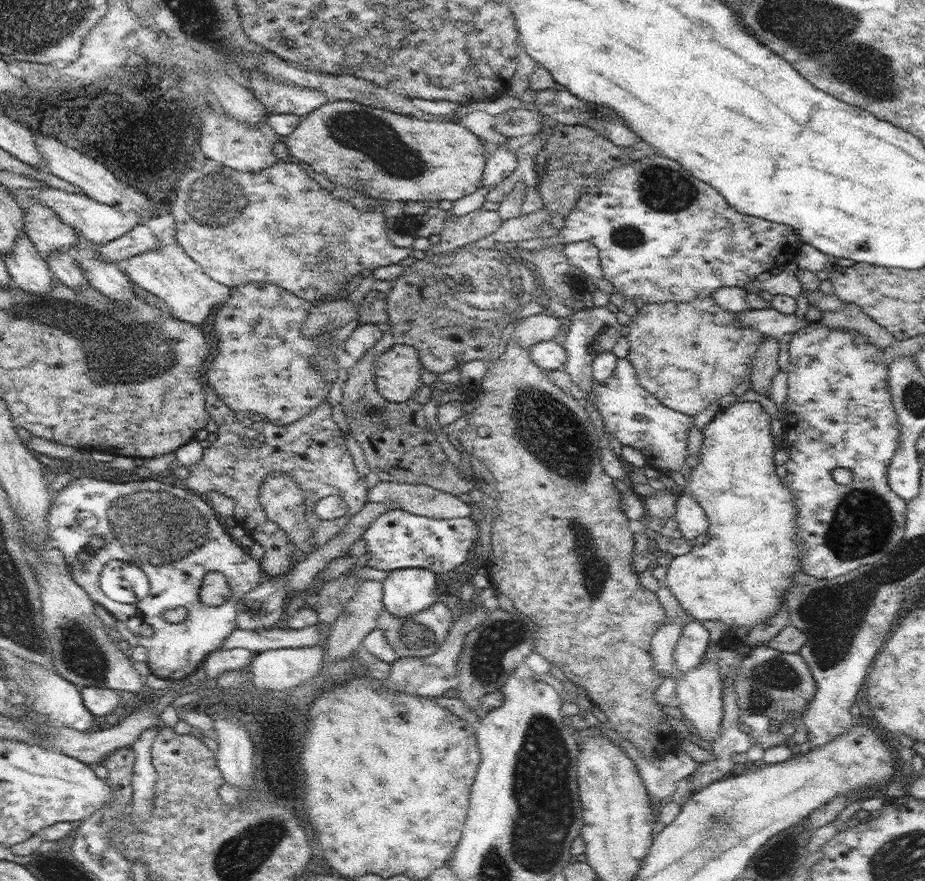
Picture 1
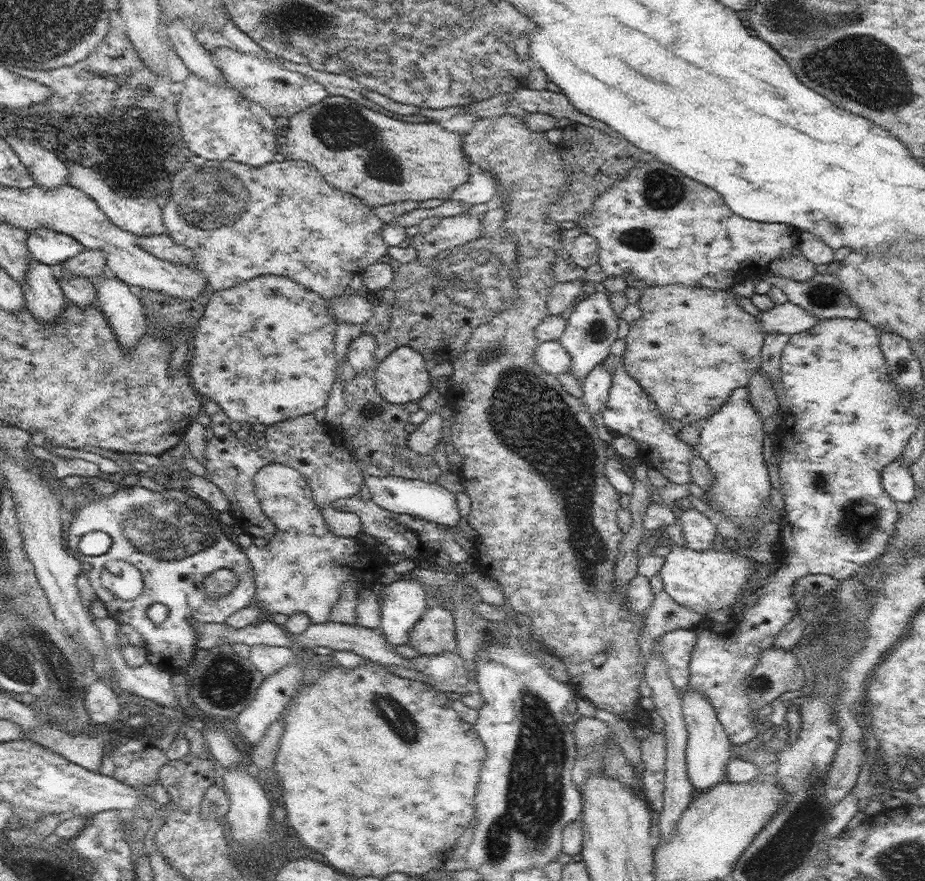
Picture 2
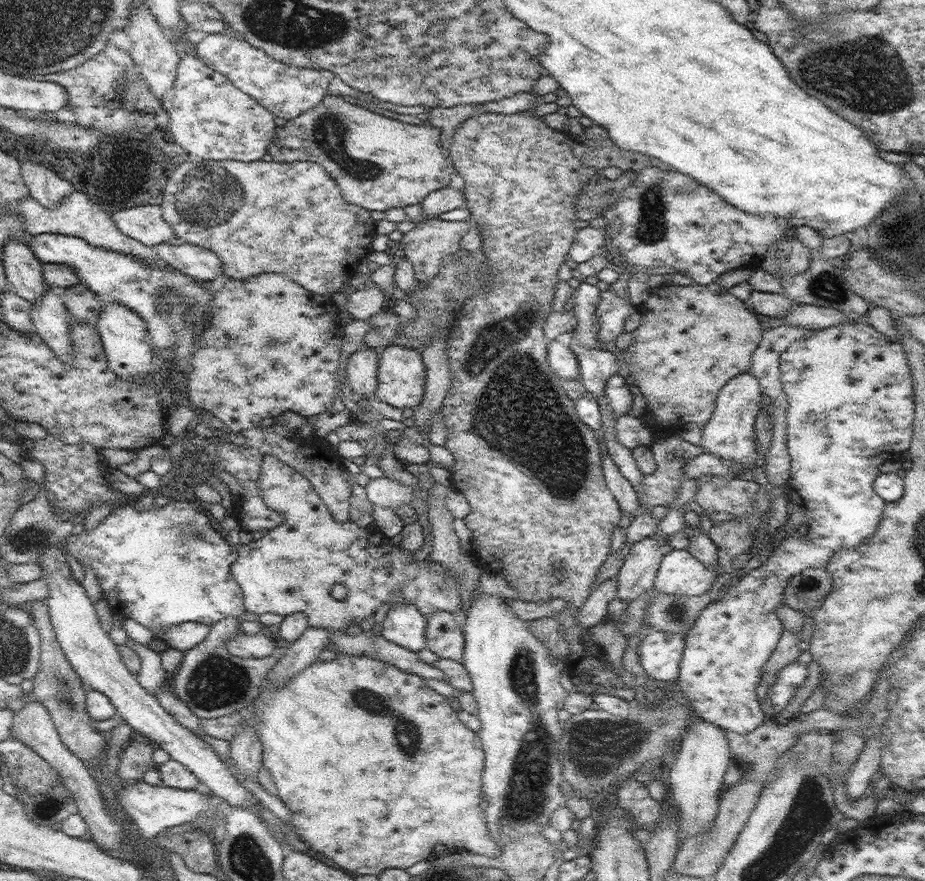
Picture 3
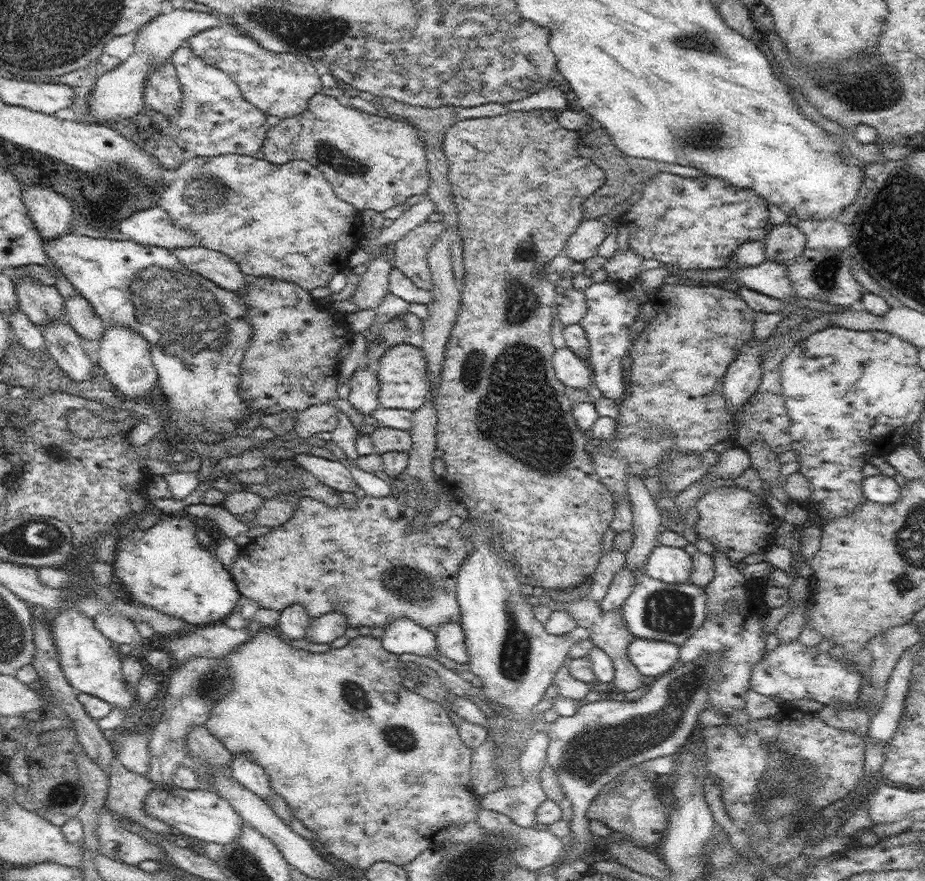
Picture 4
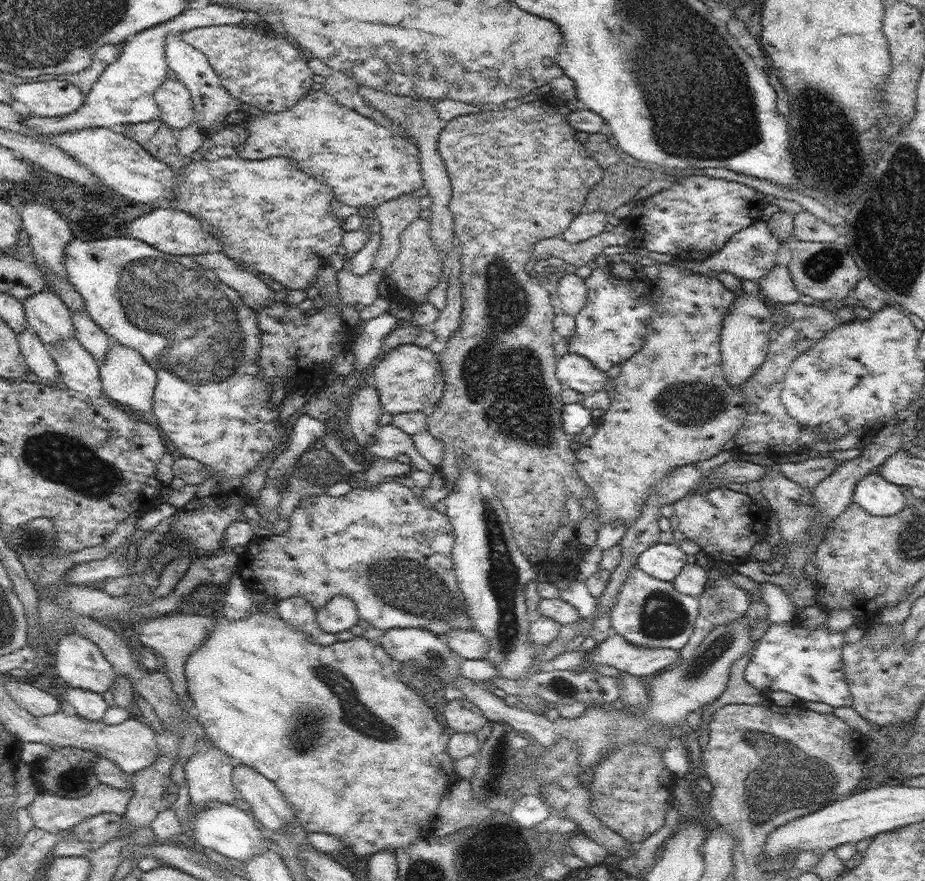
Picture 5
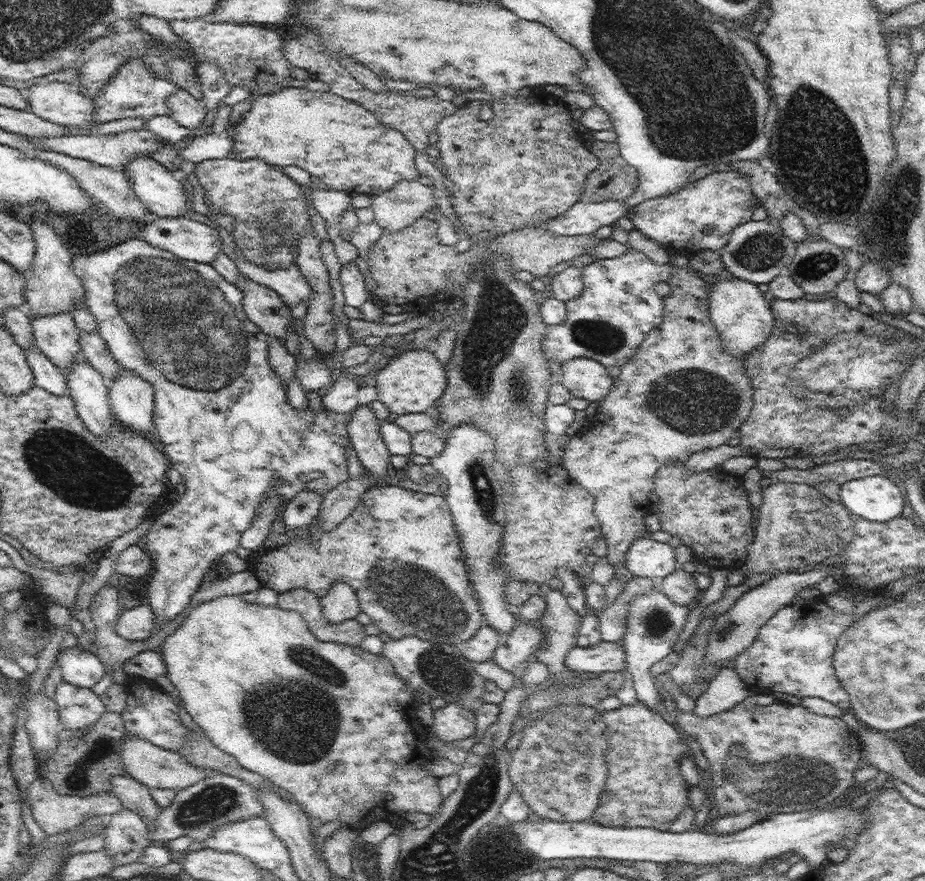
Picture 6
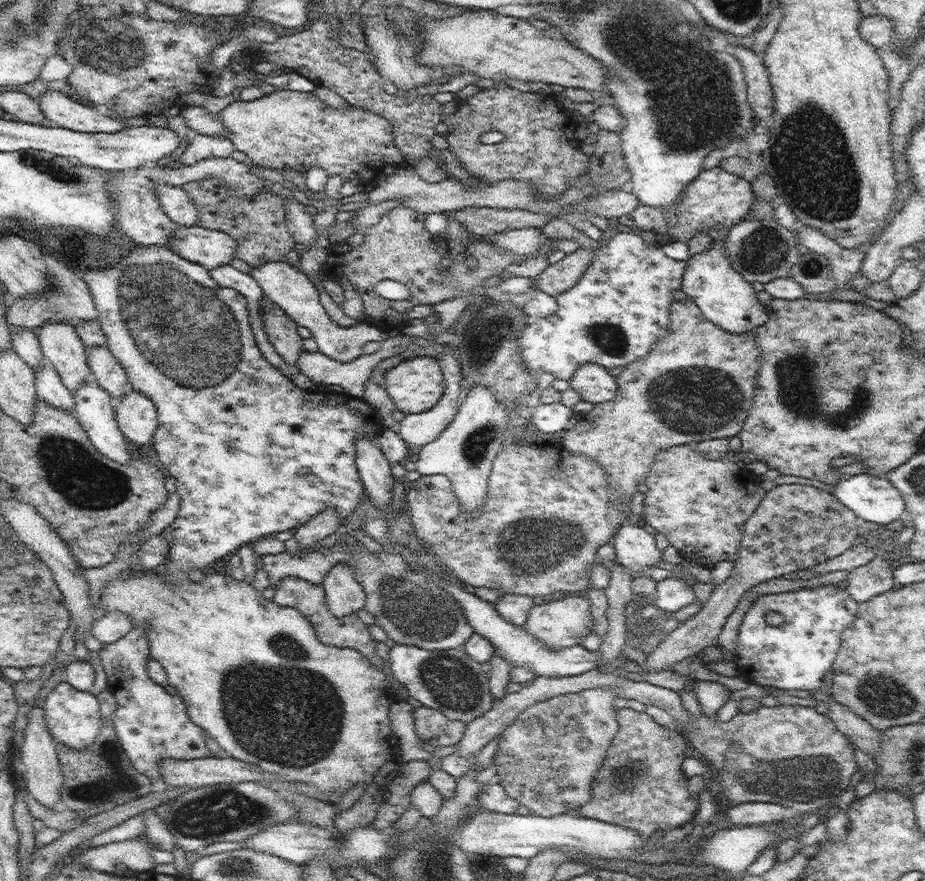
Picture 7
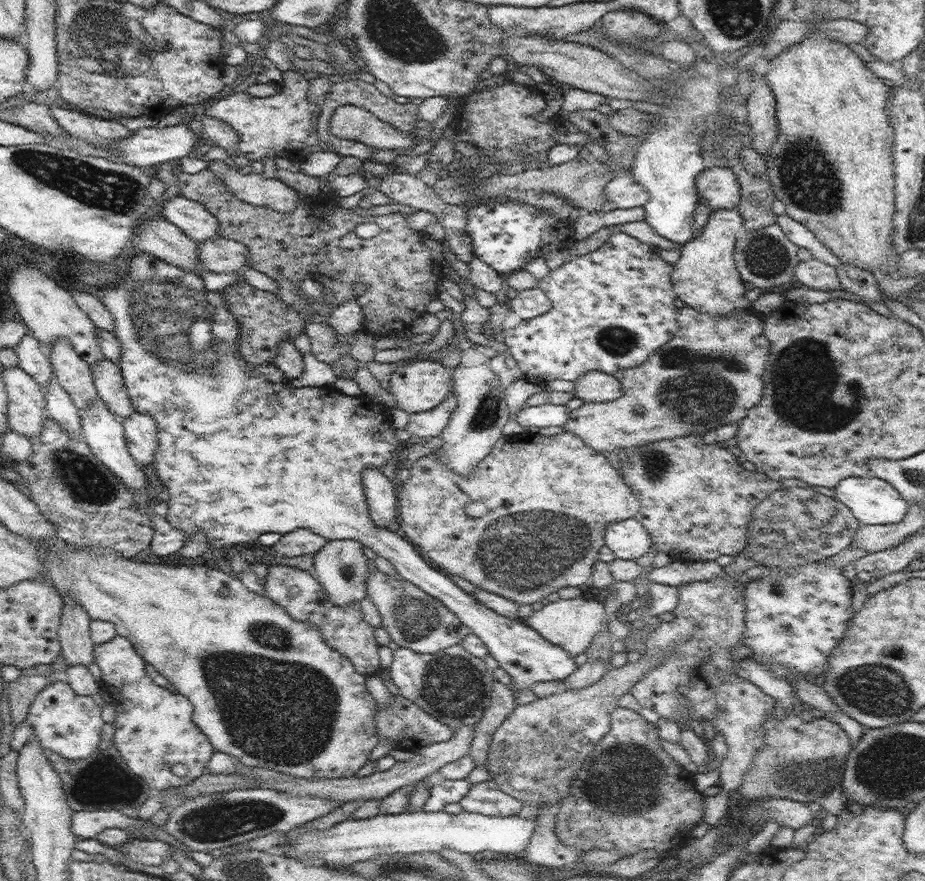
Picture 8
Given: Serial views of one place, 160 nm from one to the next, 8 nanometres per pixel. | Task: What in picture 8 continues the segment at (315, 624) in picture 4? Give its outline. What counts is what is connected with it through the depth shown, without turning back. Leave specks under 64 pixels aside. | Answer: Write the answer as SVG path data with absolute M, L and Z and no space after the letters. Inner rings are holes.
M334 539L327 543L312 557L312 572L315 580L324 588L326 595L336 606L346 606L361 601L368 594L368 558L362 552L363 544L357 540Z

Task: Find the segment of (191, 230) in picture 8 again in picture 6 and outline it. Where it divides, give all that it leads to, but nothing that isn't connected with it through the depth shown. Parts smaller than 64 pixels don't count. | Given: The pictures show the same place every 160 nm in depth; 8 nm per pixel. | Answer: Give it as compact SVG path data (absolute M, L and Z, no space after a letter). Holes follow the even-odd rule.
M136 155L124 168L138 200L153 217L177 217L188 214L189 197L172 171L151 156Z

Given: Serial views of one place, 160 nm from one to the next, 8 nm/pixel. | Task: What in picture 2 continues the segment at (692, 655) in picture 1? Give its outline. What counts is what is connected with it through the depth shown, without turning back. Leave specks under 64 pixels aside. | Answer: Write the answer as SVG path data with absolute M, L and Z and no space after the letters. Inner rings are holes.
M695 628L667 632L660 640L659 651L661 657L665 658L665 665L668 665L672 682L678 688L686 688L691 675L689 669L691 654L698 640Z

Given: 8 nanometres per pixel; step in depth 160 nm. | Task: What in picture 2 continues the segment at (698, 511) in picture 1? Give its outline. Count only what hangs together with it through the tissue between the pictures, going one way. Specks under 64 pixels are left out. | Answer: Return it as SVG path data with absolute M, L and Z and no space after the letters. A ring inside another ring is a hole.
M685 503L683 507L684 510L679 520L686 542L685 546L695 551L705 551L712 548L717 528L704 514L692 506Z

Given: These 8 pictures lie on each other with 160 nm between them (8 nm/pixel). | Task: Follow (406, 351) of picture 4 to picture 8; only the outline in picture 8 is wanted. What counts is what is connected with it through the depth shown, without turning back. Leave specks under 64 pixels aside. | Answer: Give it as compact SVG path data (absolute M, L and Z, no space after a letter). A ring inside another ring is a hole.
M418 360L399 366L390 377L389 394L395 398L397 408L406 412L424 412L437 407L453 390L451 372L439 362Z

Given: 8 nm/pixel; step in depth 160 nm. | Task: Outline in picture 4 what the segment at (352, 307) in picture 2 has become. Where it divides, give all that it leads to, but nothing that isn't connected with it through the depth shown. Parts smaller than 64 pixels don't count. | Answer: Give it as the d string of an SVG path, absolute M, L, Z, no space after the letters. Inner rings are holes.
M371 258L367 271L360 277L355 293L351 298L359 310L378 308L389 293L389 274L394 266L384 259Z

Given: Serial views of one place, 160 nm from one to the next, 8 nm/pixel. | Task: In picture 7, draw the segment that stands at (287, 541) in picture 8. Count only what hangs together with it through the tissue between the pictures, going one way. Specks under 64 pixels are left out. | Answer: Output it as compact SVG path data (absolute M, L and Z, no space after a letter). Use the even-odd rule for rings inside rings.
M324 510L323 513L293 531L295 534L293 538L298 542L298 546L301 544L302 547L312 548L326 536L341 531L340 518L334 510Z

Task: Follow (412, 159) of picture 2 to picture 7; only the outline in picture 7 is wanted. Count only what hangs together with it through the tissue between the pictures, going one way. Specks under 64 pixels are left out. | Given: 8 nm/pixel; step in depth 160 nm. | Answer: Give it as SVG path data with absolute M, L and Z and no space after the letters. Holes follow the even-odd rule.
M277 90L273 94L264 95L251 102L237 99L226 106L219 116L225 126L223 134L233 142L235 150L244 152L254 164L264 168L292 167L300 172L306 172L313 166L319 166L330 176L341 176L343 180L348 181L364 175L370 179L375 172L382 172L388 166L396 170L398 166L406 165L405 155L395 143L394 127L387 118L351 105L340 110L327 106L319 90L314 92Z

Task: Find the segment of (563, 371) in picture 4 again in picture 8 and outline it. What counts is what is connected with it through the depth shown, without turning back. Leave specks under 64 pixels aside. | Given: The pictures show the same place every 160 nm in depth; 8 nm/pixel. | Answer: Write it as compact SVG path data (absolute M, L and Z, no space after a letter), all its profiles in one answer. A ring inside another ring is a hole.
M589 370L581 374L575 382L574 396L588 402L608 402L620 398L624 394L621 382L613 375Z

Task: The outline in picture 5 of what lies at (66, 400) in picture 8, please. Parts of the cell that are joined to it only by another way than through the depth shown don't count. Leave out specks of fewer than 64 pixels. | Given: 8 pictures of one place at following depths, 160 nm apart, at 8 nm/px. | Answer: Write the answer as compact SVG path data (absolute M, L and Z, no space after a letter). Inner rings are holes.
M27 326L19 334L19 349L30 372L35 373L42 382L58 380L57 364L50 351L44 346L35 330Z

